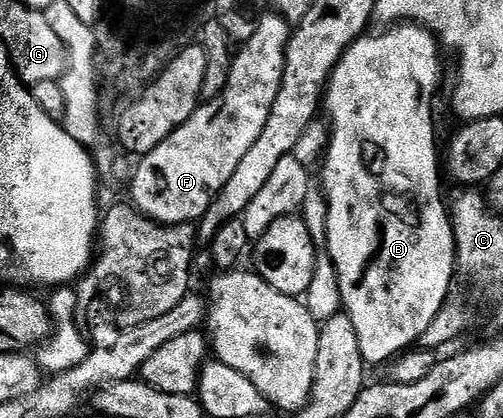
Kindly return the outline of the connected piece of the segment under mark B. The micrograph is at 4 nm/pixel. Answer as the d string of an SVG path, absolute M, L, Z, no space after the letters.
M396 24L384 28L381 34L365 33L356 39L353 46L345 50L340 62L332 70L322 99L323 109L332 117L328 148L322 159L324 166L324 182L322 189L328 215L326 216L326 252L332 261L332 267L338 276L340 289L340 305L343 313L354 324L354 332L358 332L358 348L362 352L365 363L384 362L388 364L397 356L405 353L413 344L419 343L421 336L430 328L430 320L438 316L438 312L449 301L448 289L452 286L452 274L456 268L456 241L452 231L452 220L449 207L440 199L440 174L442 178L442 158L436 154L436 126L432 123L432 97L436 94L436 84L440 80L440 50L432 31L425 30L419 24Z

